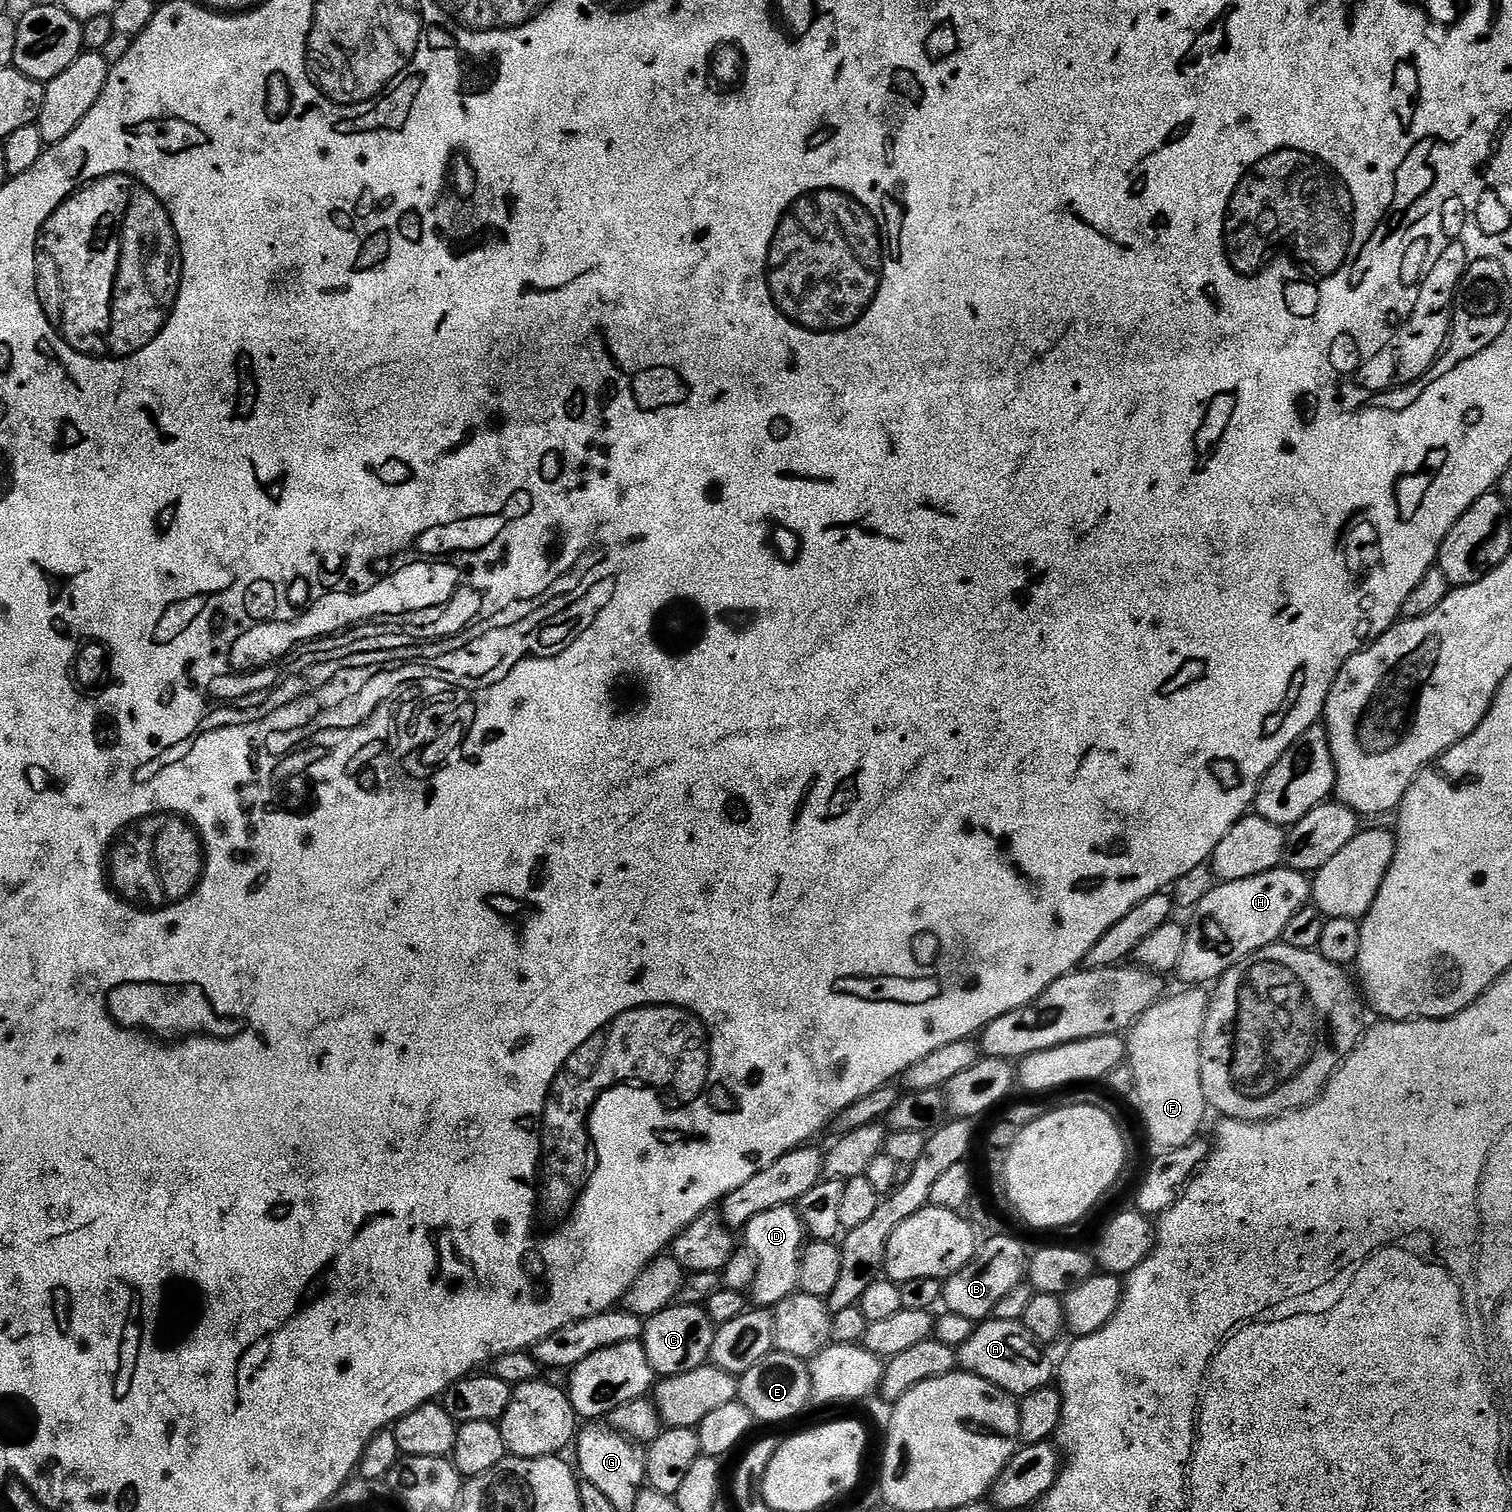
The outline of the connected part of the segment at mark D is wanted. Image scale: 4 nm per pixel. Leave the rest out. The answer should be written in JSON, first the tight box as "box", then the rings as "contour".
{"box":[746,1204,806,1309],"contour":[[[783,1204],[774,1210],[766,1210],[766,1214],[758,1214],[758,1218],[750,1218],[746,1229],[747,1247],[754,1250],[754,1254],[758,1256],[758,1274],[754,1278],[750,1289],[750,1300],[753,1305],[775,1309],[778,1302],[782,1302],[782,1298],[791,1296],[800,1286],[800,1254],[804,1251],[806,1243],[806,1233],[804,1224],[800,1221],[800,1216],[796,1213],[795,1207]]]}

